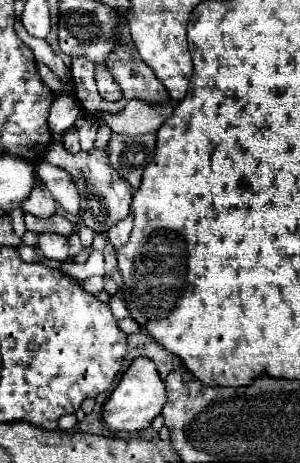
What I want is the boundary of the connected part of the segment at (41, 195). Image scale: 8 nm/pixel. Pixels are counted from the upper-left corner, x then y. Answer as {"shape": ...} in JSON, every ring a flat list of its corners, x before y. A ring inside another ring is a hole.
{"shape":[[38,183,38,187,34,187,30,199,26,199,24,211,36,217,52,217,56,213,56,201,50,191,46,191,44,183]]}

